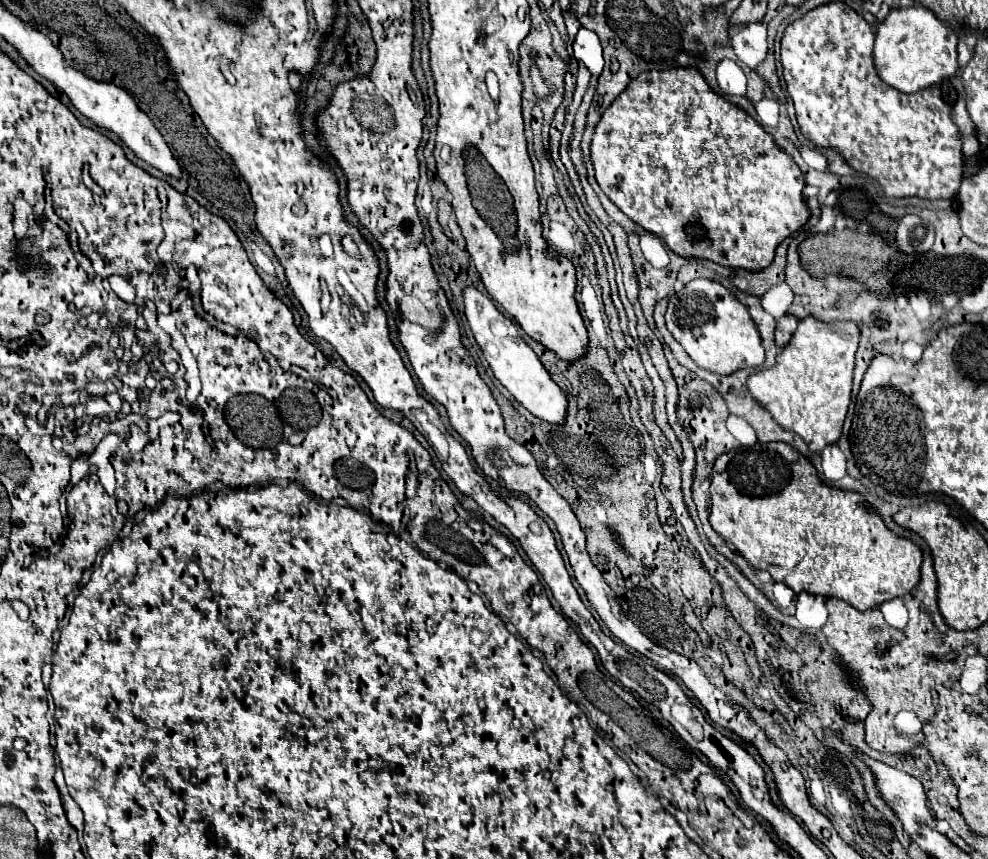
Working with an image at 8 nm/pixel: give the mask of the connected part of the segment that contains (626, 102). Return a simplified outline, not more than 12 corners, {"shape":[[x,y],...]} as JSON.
{"shape":[[692,66],[638,74],[590,150],[684,258],[762,270],[798,164]]}

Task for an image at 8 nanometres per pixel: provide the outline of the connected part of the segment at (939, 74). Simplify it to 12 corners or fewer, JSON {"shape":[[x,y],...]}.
{"shape":[[928,8],[876,30],[878,76],[918,92],[958,72],[958,34]]}

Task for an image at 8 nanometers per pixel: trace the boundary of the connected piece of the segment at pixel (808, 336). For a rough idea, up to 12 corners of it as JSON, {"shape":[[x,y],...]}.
{"shape":[[798,322],[750,394],[812,452],[836,444],[860,328]]}

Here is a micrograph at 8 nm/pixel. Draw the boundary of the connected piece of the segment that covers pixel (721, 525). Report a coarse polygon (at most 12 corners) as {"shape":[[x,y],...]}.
{"shape":[[784,442],[716,458],[712,528],[796,594],[906,596],[922,550]]}

